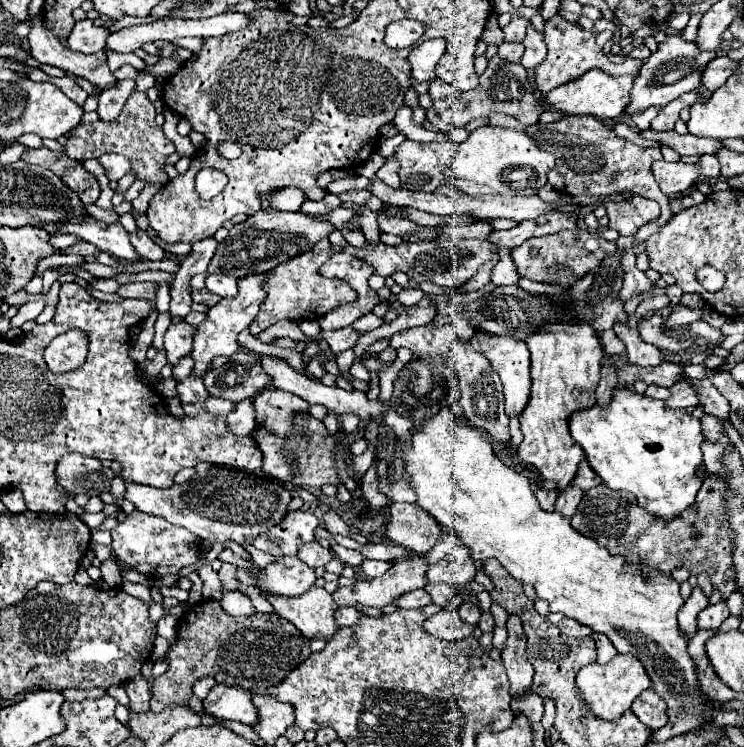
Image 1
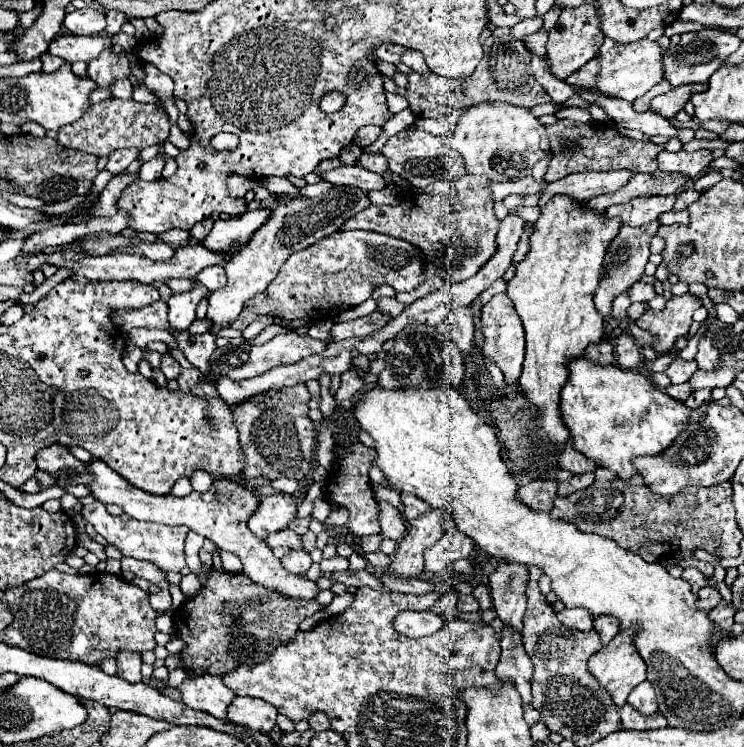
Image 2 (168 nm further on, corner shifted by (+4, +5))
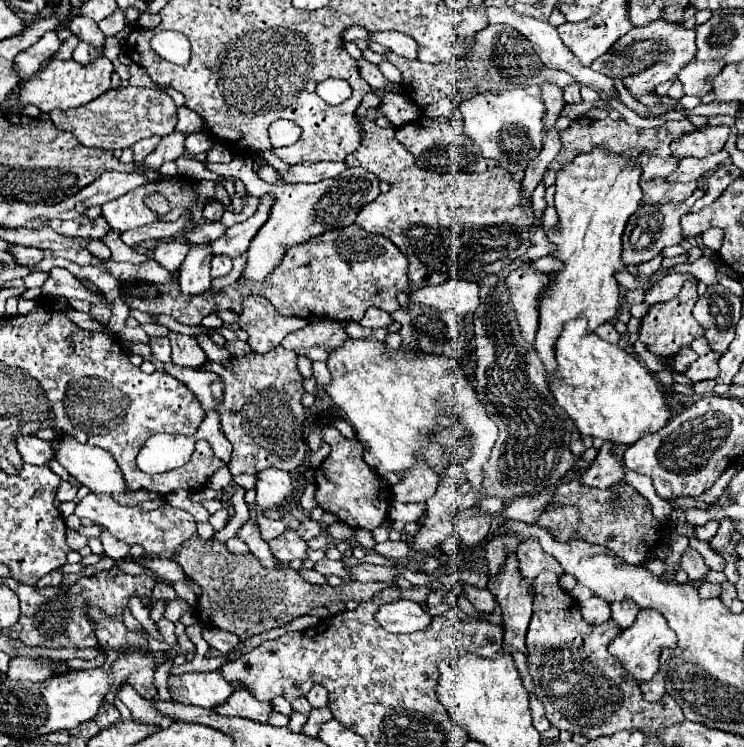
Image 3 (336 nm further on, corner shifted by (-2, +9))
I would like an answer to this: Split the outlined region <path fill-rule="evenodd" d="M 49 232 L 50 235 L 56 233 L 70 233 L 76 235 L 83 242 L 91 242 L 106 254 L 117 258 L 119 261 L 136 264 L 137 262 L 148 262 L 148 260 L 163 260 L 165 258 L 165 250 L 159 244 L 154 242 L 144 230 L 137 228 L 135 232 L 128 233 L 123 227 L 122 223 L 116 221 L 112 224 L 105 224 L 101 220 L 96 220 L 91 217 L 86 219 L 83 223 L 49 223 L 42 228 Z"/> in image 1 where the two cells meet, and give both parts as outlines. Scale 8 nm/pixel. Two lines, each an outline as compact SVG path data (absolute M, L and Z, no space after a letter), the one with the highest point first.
M89 217L83 223L49 223L45 224L42 229L50 235L56 233L76 235L83 242L91 242L98 250L124 263L148 262L148 259L143 259L140 254L136 253L134 246L130 243L129 233L119 221L105 224L101 220Z
M137 228L135 232L130 233L130 243L134 246L136 253L140 254L141 258L148 260L163 260L165 258L165 250L159 244L154 242L144 230Z

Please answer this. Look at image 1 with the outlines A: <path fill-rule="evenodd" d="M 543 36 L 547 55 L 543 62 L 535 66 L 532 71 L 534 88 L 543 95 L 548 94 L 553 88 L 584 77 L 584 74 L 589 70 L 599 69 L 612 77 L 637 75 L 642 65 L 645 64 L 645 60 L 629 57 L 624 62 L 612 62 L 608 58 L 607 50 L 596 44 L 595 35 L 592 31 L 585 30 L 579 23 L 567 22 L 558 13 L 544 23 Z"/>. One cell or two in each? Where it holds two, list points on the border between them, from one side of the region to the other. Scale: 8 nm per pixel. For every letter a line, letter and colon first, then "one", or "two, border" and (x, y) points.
A: one

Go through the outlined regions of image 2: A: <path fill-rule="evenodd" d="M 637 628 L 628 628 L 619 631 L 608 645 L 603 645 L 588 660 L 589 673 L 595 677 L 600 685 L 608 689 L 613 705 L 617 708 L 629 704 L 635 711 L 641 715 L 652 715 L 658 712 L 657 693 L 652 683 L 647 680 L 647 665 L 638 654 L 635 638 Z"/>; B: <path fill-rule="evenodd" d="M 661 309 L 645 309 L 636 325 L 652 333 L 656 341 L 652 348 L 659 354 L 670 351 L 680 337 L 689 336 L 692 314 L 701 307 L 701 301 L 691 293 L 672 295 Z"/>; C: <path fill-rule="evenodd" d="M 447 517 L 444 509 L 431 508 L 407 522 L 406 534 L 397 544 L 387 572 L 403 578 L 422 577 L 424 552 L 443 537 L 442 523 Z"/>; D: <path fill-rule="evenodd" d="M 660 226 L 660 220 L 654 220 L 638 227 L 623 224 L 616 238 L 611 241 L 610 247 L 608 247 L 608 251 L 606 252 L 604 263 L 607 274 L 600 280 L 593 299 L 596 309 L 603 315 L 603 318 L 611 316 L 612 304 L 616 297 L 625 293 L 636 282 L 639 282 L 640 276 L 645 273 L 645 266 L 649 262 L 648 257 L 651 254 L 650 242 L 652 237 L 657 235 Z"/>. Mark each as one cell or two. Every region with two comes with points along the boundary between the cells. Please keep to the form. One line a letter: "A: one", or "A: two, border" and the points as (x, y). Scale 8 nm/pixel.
A: two, border (646, 680), (643, 680), (629, 694), (626, 700), (627, 703)
B: one
C: one
D: one

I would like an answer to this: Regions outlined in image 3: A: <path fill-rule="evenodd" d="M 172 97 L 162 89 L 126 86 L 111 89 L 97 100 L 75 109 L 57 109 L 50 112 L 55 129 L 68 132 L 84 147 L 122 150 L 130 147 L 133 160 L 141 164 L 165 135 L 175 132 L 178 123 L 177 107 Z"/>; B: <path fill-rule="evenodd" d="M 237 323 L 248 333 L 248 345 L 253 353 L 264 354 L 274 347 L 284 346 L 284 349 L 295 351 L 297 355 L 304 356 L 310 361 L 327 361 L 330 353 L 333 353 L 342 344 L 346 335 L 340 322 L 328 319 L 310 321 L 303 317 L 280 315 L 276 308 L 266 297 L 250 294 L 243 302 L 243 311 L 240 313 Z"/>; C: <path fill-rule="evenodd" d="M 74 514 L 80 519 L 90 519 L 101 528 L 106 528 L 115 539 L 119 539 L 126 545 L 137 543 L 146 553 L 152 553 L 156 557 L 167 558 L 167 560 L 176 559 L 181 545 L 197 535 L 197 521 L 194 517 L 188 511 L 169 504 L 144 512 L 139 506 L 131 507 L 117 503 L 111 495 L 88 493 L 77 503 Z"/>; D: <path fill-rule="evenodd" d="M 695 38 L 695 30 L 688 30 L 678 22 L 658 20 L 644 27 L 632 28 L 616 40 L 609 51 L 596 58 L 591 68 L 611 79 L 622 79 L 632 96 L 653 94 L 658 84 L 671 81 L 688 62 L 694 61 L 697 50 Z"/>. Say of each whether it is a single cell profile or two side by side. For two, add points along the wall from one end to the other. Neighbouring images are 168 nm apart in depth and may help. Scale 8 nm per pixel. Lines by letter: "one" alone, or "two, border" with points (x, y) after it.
A: two, border (160, 138), (157, 135), (148, 136), (129, 146)
B: two, border (310, 321), (301, 328), (290, 332), (282, 340), (282, 344)
C: one
D: one

